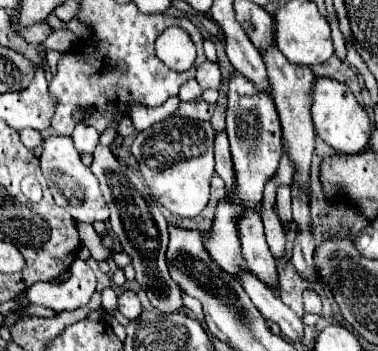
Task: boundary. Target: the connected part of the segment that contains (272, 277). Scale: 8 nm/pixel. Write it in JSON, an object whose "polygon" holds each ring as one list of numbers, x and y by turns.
{"polygon":[[247,212,237,226,239,226,241,244,243,244,243,256,249,268,253,270,253,274,257,274,257,278,261,278,267,284,277,284,277,266,265,242,263,222,259,214]]}

